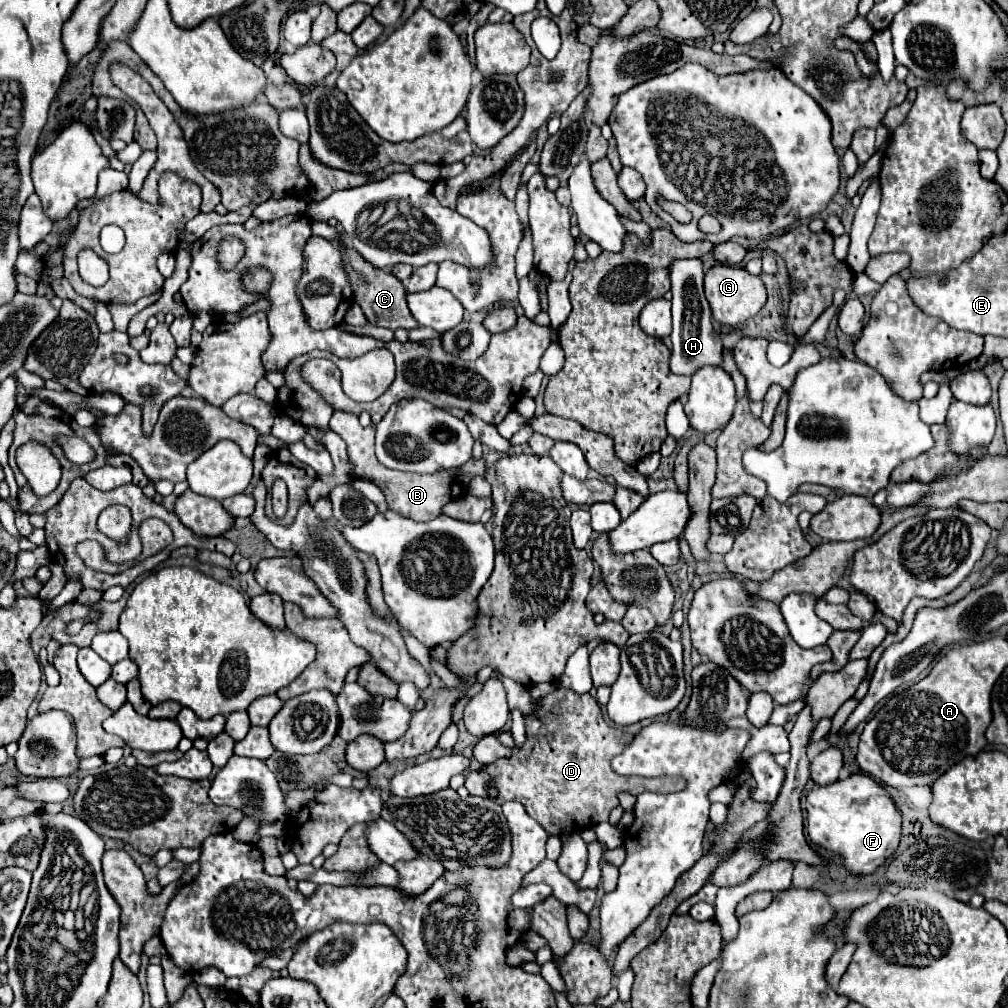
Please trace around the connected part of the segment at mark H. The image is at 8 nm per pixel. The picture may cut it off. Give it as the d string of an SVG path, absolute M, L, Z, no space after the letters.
M701 259L675 261L671 265L671 293L673 293L673 331L671 331L671 361L669 367L677 375L693 375L705 365L721 365L723 343L711 325L711 309L703 293Z

